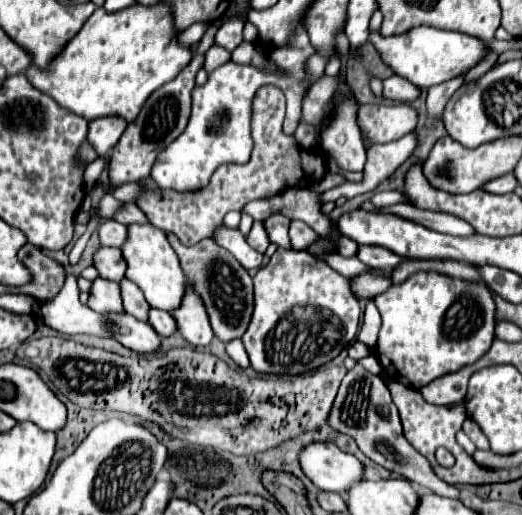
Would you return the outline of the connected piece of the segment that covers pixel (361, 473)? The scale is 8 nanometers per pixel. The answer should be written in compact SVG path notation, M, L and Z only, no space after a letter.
M311 443L311 445L307 445L301 451L299 461L301 461L301 469L305 471L305 475L321 491L333 491L333 493L339 493L339 495L347 495L351 487L355 487L357 483L361 483L365 479L365 467L363 467L363 463L355 455L343 453L333 443Z

